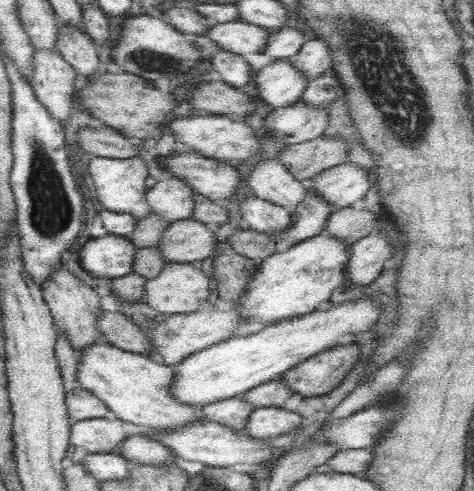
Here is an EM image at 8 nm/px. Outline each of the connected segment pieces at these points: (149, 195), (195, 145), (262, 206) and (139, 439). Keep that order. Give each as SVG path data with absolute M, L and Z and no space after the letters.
M170 175L163 180L156 180L153 186L146 189L144 199L148 204L150 213L145 218L136 221L133 230L125 236L136 249L155 247L168 224L178 220L189 219L194 205L194 193L192 189L182 180Z
M189 115L183 118L170 118L166 124L173 138L181 144L187 144L193 148L193 153L200 154L209 159L234 163L243 159L254 158L258 152L256 131L249 128L241 119L231 121L223 115Z
M249 195L238 202L238 211L245 228L272 236L289 222L290 210Z
M127 436L121 444L114 446L110 453L122 456L127 463L148 464L156 467L173 463L172 454L166 446L143 436Z

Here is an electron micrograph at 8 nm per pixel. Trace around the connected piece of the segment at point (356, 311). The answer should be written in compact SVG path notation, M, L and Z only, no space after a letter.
M355 299L349 302L332 305L324 312L293 316L291 319L281 320L275 324L265 326L251 335L234 335L227 340L221 340L203 350L189 354L185 360L174 368L175 377L170 382L170 395L181 404L192 406L194 412L202 410L206 404L225 400L231 396L242 395L244 392L255 388L267 381L280 379L289 368L295 367L299 362L315 356L318 352L327 350L341 344L343 341L354 337L357 332L371 330L373 324L379 320L379 305L367 299Z

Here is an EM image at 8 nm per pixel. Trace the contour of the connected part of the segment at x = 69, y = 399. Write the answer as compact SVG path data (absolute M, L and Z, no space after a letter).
M77 386L66 391L64 403L69 421L101 418L107 412L106 406L98 398Z

